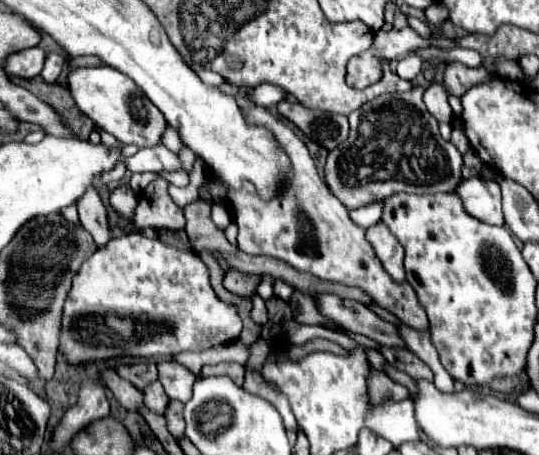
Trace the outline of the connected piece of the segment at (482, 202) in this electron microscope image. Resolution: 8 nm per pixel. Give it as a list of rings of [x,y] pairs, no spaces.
[[[469,177],[457,185],[455,193],[471,217],[489,225],[505,225],[501,211],[501,189],[495,181]]]

